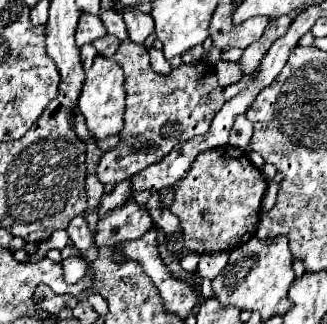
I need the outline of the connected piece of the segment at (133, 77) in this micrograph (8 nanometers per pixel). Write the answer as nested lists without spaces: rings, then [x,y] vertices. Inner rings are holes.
[[[129,39],[121,43],[113,59],[125,71],[125,89],[127,89],[127,107],[125,107],[125,127],[119,133],[119,145],[103,153],[97,167],[101,183],[117,185],[135,173],[147,169],[151,163],[159,163],[169,151],[187,139],[207,133],[211,119],[223,107],[223,87],[217,81],[213,67],[205,61],[199,63],[181,63],[169,75],[159,75],[149,65],[149,55],[145,45],[137,45]]]

